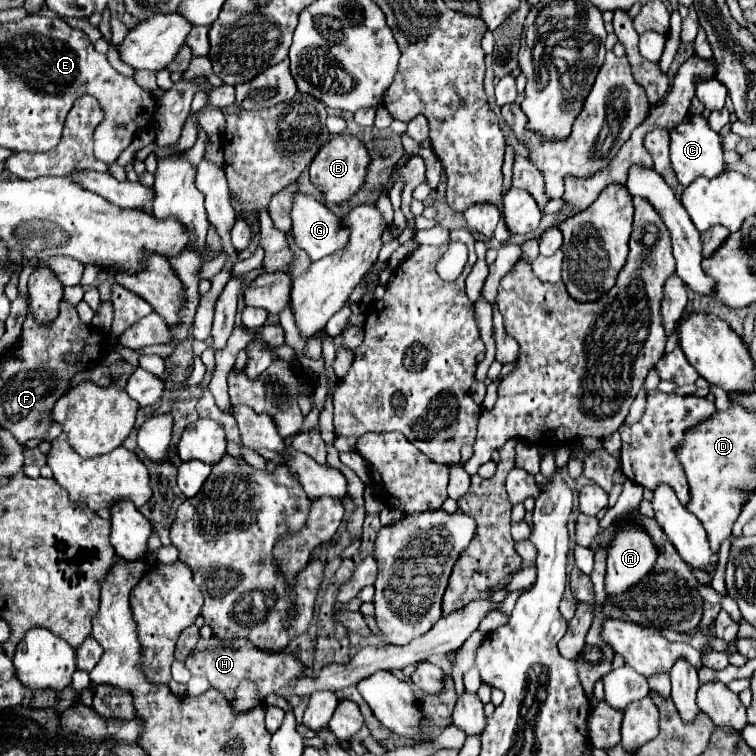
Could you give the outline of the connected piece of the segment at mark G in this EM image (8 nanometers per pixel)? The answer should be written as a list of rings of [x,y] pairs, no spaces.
[[[302,192],[294,198],[292,230],[296,244],[306,250],[312,260],[320,260],[348,246],[348,228],[344,228],[344,220],[322,202],[314,200],[314,196]]]

